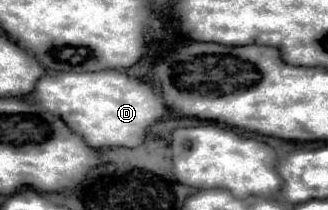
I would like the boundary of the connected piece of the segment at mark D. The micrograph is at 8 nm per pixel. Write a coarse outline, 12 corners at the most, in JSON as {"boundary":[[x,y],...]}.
{"boundary":[[120,71],[48,73],[32,93],[94,149],[138,147],[166,115]]}

